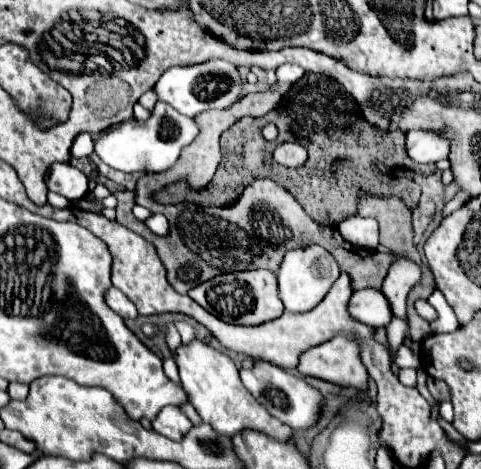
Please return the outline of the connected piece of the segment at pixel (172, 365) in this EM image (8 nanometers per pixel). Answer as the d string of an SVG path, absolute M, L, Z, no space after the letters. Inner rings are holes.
M172 357L163 360L163 369L170 380L178 385L181 385L178 368Z

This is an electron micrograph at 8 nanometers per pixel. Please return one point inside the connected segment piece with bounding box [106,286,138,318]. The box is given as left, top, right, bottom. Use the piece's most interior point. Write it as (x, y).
(115, 299)

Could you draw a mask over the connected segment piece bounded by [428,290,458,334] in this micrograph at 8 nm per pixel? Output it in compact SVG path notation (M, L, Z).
M434 290L434 292L430 294L428 302L430 302L430 304L436 308L436 312L438 312L438 318L430 324L430 326L432 326L432 332L434 332L434 334L436 334L436 332L454 332L454 330L458 328L458 320L456 320L456 316L454 316L452 308L448 306L448 302L444 300L442 292L440 292L440 290Z

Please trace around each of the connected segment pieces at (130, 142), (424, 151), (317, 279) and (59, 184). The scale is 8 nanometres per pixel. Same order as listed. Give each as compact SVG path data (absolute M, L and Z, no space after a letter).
M156 104L146 122L128 120L112 126L94 136L94 154L110 168L120 172L164 172L176 164L180 152L196 136L196 122L188 116L180 116L168 104Z
M408 132L406 154L416 164L436 164L448 156L448 140L440 132Z
M304 246L286 252L284 262L278 272L278 292L284 308L288 312L308 312L326 296L328 288L340 276L340 268L336 260L320 246Z
M52 164L46 172L46 186L70 202L76 202L88 192L88 176L70 164Z

